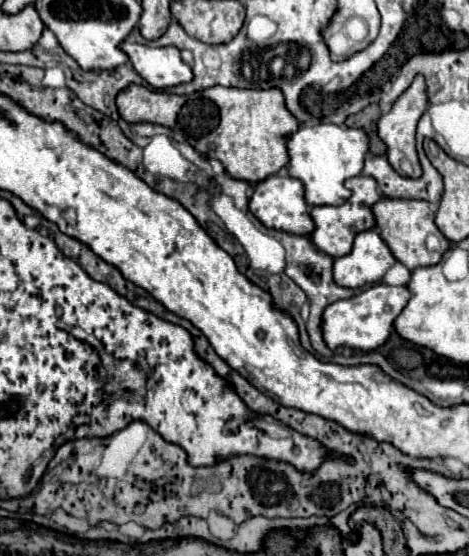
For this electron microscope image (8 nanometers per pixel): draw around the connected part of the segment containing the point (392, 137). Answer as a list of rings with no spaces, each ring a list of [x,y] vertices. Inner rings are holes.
[[[415,76],[413,84],[399,96],[399,100],[393,104],[393,108],[391,108],[387,114],[383,114],[383,116],[379,118],[379,122],[377,122],[379,138],[381,138],[381,140],[387,144],[387,148],[389,148],[389,150],[387,150],[387,154],[389,154],[389,156],[387,156],[387,158],[389,158],[389,164],[393,166],[395,172],[403,174],[399,162],[401,162],[401,158],[407,158],[407,160],[411,162],[411,166],[413,166],[411,178],[419,178],[419,176],[423,174],[421,164],[419,164],[419,158],[417,158],[417,148],[415,148],[415,130],[417,130],[417,122],[419,122],[419,118],[423,116],[423,112],[427,110],[427,106],[429,106],[429,100],[427,100],[425,78],[423,78],[423,76]]]

